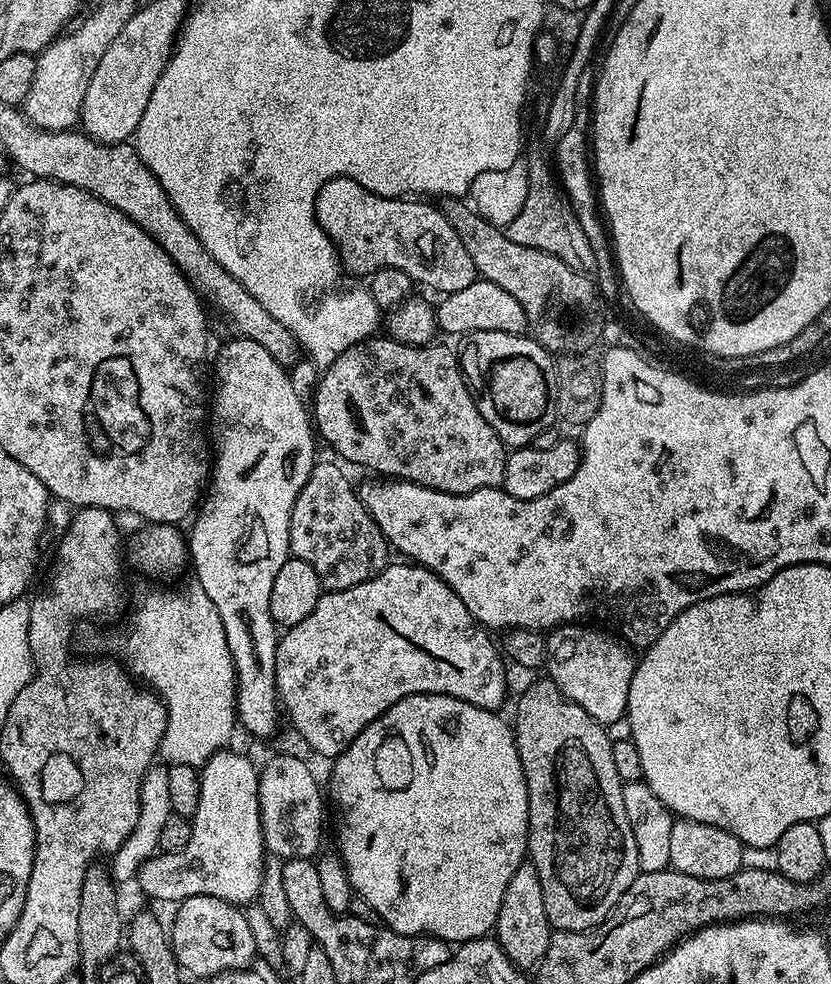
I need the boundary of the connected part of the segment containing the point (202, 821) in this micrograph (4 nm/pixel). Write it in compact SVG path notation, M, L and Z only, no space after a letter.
M221 750L216 752L199 769L200 793L198 810L190 818L192 837L182 850L160 852L145 861L136 873L135 883L152 900L179 902L195 896L222 898L237 906L248 906L260 895L263 864L266 855L263 842L262 822L259 810L259 776L257 765L252 765L240 752Z

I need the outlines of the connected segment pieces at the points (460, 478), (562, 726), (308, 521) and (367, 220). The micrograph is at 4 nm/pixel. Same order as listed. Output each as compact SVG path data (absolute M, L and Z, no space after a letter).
M371 338L346 349L329 368L323 369L320 385L316 388L316 397L310 400L310 415L314 421L315 431L319 439L324 440L341 456L341 461L349 460L352 464L361 464L369 468L369 473L379 474L384 478L408 480L411 484L420 484L423 488L436 488L440 492L477 492L480 488L498 488L504 482L504 462L506 459L506 446L498 438L498 434L482 418L482 414L476 405L476 398L468 386L468 381L460 370L458 356L455 351L451 352L441 342L433 342L423 346L419 344L402 344L399 340L391 338Z
M552 679L536 680L520 696L516 704L516 724L514 720L516 749L522 762L522 770L528 787L528 856L535 866L538 878L542 882L542 902L546 902L546 918L553 929L562 932L585 932L597 928L612 913L620 896L626 894L628 887L640 875L638 862L638 846L634 846L634 830L630 830L630 818L626 818L626 806L622 806L622 782L618 778L618 770L614 770L614 754L612 742L608 737L608 729L591 717L580 705L568 699L560 692Z
M320 462L313 467L306 486L302 486L294 502L288 546L295 559L314 566L314 574L318 574L325 589L341 592L383 570L390 560L390 545L362 506L354 484L352 488L347 474L336 464Z
M339 176L333 180L327 180L325 184L323 184L318 190L318 198L316 199L316 223L322 226L324 233L327 234L327 236L332 240L333 244L335 244L340 258L341 267L347 275L350 273L356 276L354 278L362 278L358 276L370 276L374 274L374 272L376 272L376 270L379 268L399 268L405 272L411 281L414 281L417 285L420 283L424 286L428 286L440 292L439 294L448 295L450 293L457 292L458 290L465 289L466 286L470 286L478 276L473 259L470 258L469 251L466 250L464 245L462 245L462 240L458 237L457 231L454 230L452 226L450 226L449 220L444 216L443 211L439 207L434 208L432 205L430 205L433 203L424 200L421 200L422 202L416 202L415 200L417 199L376 195L372 191L366 190L366 188L362 187L360 184L355 184L350 178Z

